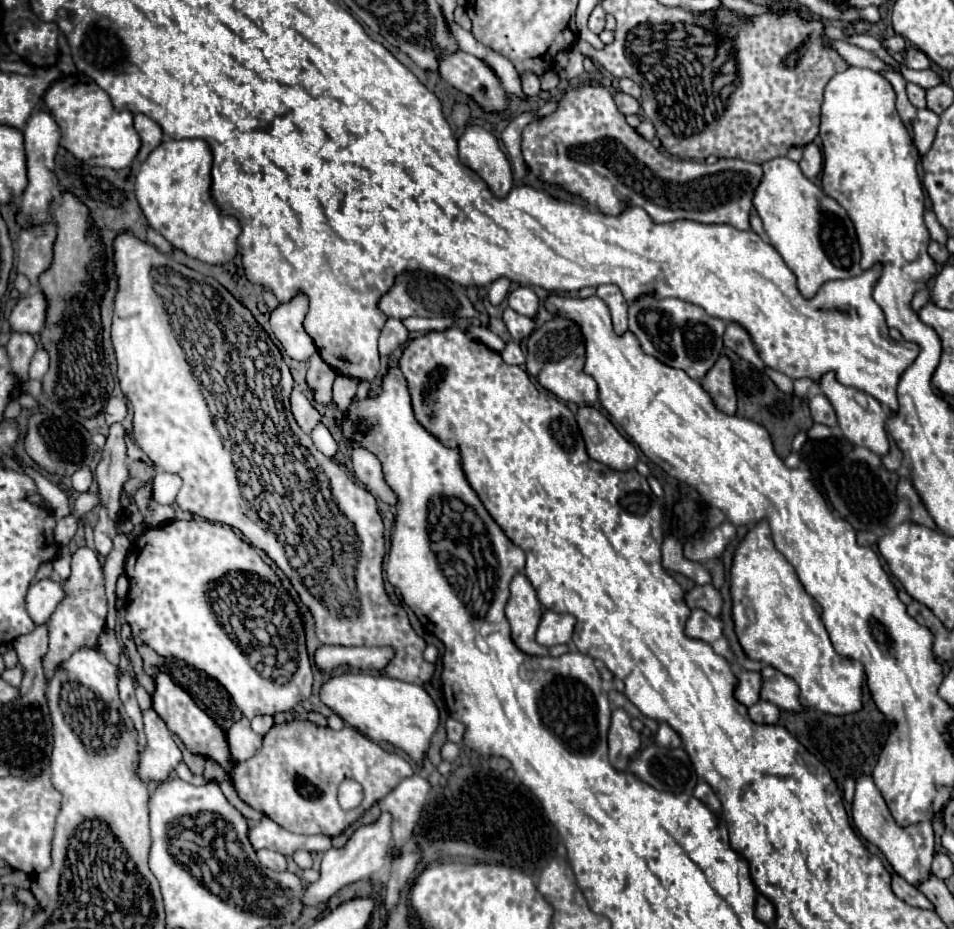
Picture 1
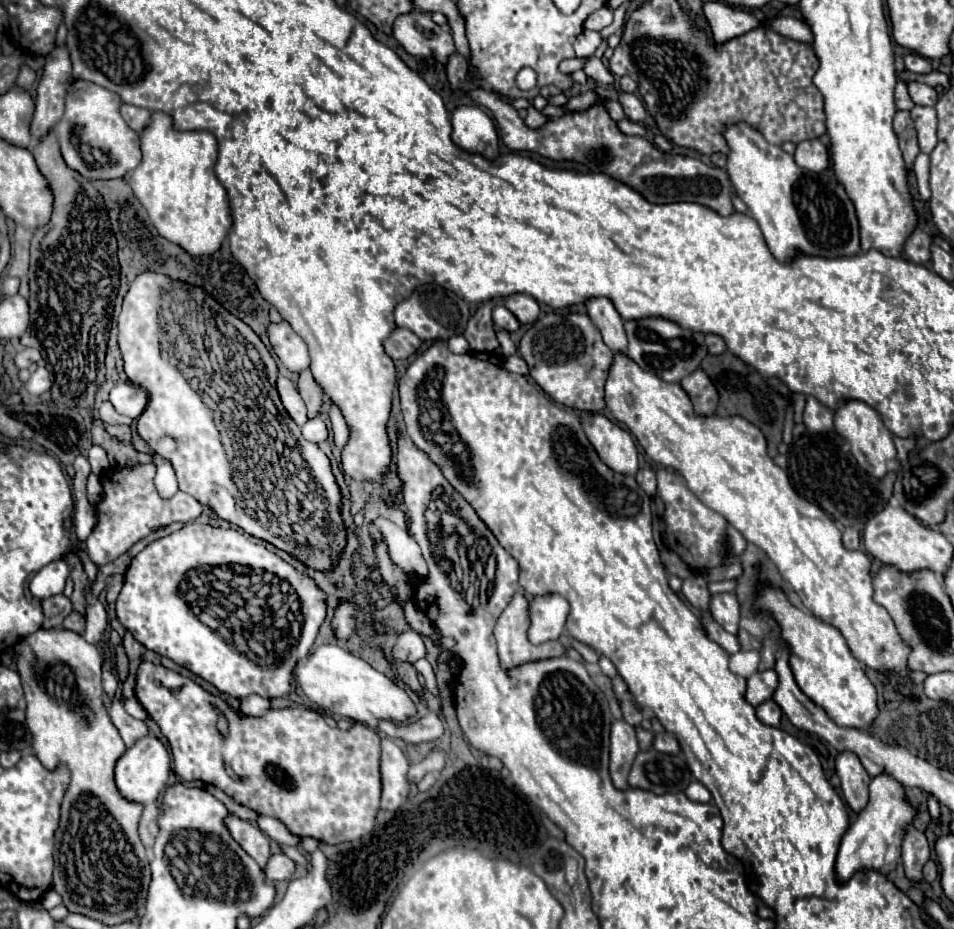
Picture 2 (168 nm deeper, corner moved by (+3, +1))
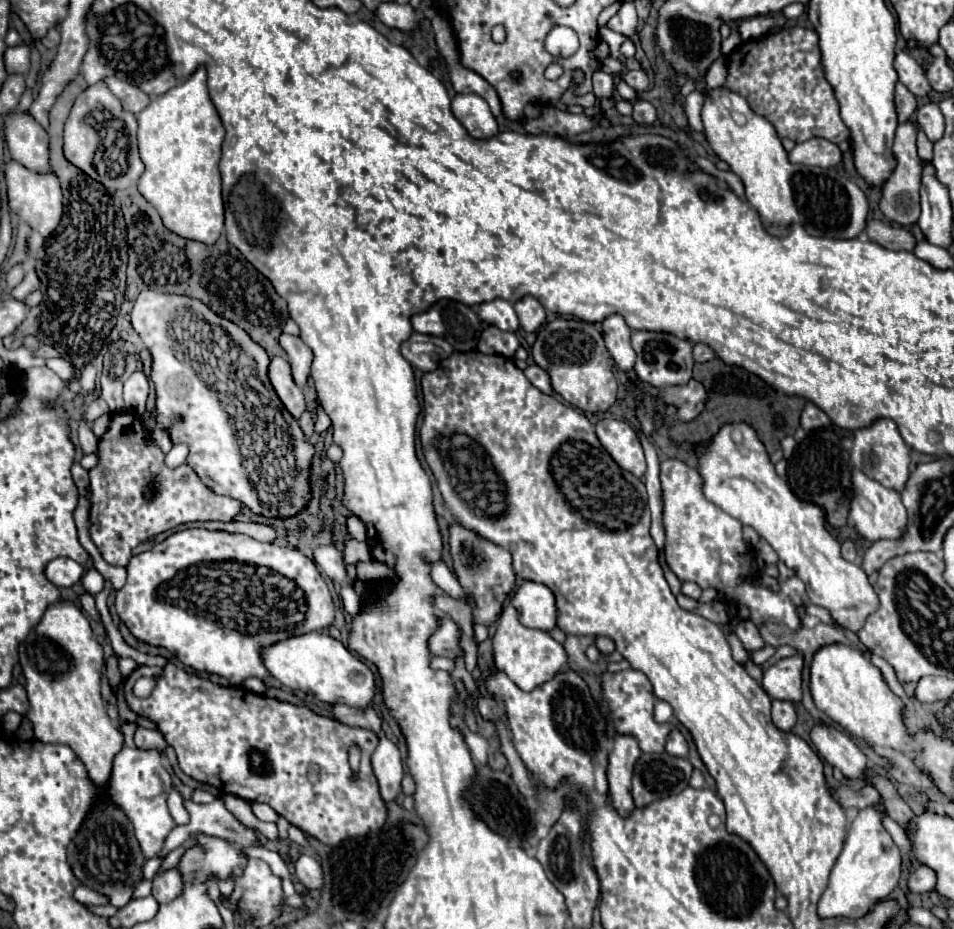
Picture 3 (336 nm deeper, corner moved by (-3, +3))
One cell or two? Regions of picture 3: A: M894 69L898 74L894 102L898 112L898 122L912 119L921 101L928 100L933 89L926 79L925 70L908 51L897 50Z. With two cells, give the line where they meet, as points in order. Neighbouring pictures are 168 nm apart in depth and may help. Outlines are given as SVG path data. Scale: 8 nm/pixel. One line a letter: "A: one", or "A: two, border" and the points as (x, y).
A: two, border (899, 82), (910, 91), (920, 101)

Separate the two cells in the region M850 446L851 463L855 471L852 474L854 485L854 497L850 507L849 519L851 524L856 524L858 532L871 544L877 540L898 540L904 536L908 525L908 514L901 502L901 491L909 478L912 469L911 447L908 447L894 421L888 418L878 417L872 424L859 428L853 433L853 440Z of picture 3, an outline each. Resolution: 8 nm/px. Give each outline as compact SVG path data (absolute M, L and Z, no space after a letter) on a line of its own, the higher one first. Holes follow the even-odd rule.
M878 417L872 424L859 428L853 433L850 446L851 463L855 470L859 470L868 478L877 480L887 488L902 491L912 469L911 447L908 447L894 421Z
M859 470L853 471L852 483L854 497L850 507L849 519L856 524L858 532L871 544L877 540L898 540L904 536L908 525L908 514L901 502L901 491L883 486L877 480L868 478Z

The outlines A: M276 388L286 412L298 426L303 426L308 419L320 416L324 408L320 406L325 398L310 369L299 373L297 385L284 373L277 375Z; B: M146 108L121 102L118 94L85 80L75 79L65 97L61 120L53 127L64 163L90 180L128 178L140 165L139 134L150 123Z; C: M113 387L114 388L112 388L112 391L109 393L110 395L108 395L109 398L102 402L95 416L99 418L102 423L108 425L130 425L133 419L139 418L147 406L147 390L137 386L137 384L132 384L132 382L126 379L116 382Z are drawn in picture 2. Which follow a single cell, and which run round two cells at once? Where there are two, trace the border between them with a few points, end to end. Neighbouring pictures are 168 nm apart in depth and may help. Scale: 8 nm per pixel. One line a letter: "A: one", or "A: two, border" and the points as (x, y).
A: two, border (297, 385), (296, 389), (305, 405), (308, 418)
B: two, border (121, 102), (119, 105), (121, 117), (138, 135)
C: two, border (108, 399), (116, 411), (132, 419)

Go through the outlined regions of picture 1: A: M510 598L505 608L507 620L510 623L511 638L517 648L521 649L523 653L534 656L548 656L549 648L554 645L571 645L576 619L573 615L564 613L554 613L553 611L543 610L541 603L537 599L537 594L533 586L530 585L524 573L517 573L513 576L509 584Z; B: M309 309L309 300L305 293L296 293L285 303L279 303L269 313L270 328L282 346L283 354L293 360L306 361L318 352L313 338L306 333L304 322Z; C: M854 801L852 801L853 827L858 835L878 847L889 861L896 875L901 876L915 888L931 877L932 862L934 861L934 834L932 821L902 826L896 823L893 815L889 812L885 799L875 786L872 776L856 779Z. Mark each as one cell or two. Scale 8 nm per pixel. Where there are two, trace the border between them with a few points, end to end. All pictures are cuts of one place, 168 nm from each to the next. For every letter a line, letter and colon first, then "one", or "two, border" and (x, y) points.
A: two, border (544, 610), (534, 638), (541, 645), (548, 648)
B: one
C: one

